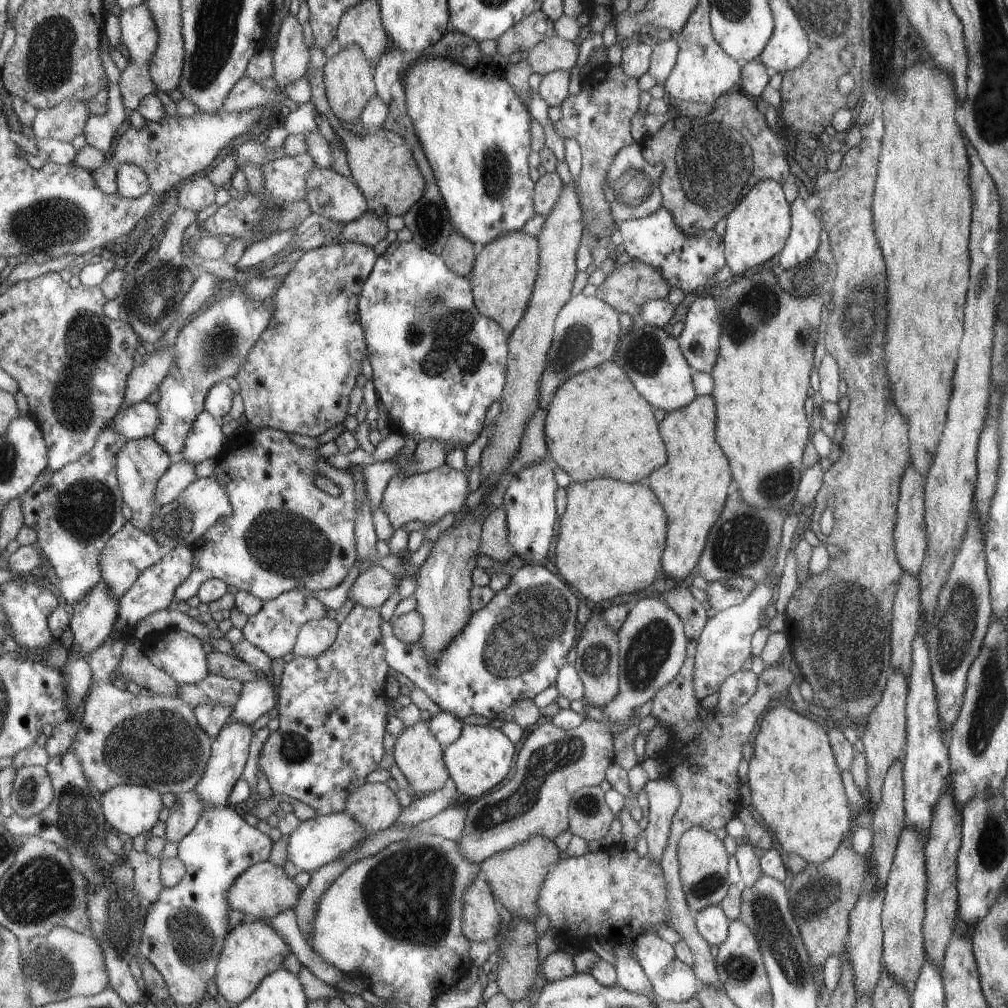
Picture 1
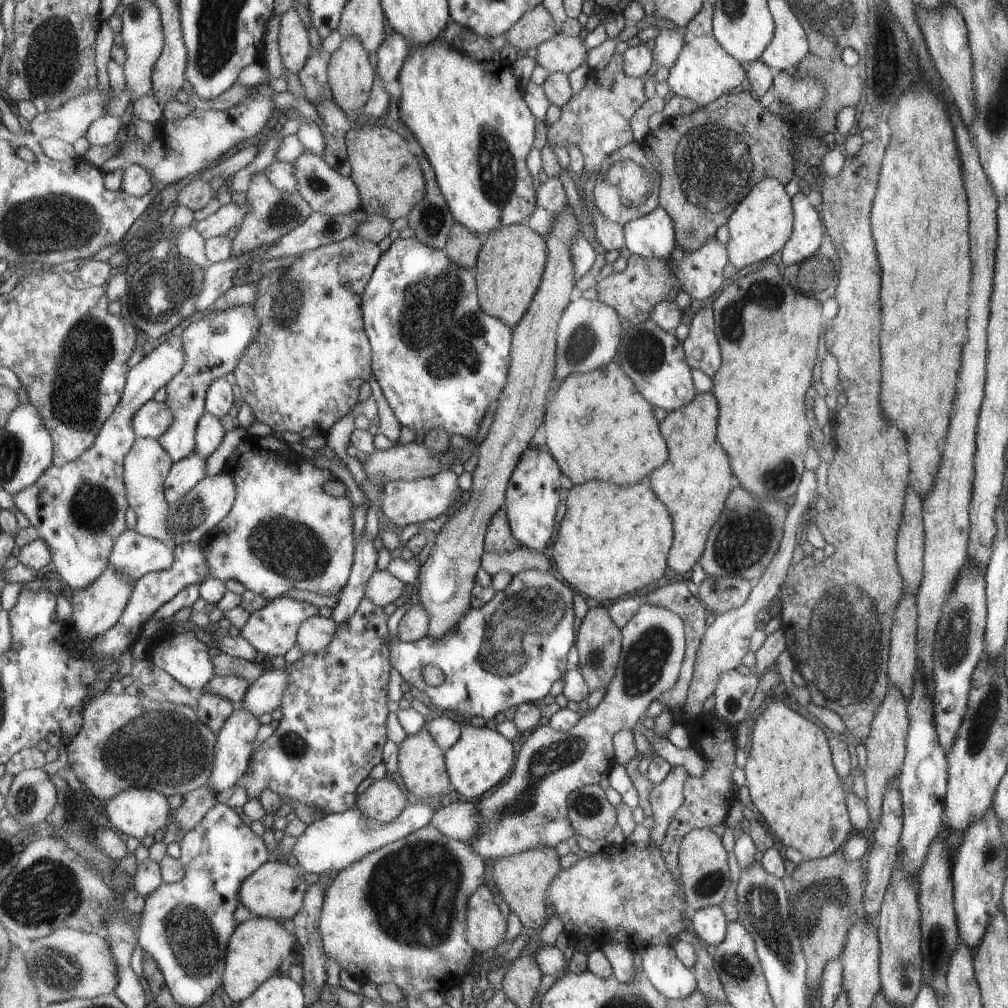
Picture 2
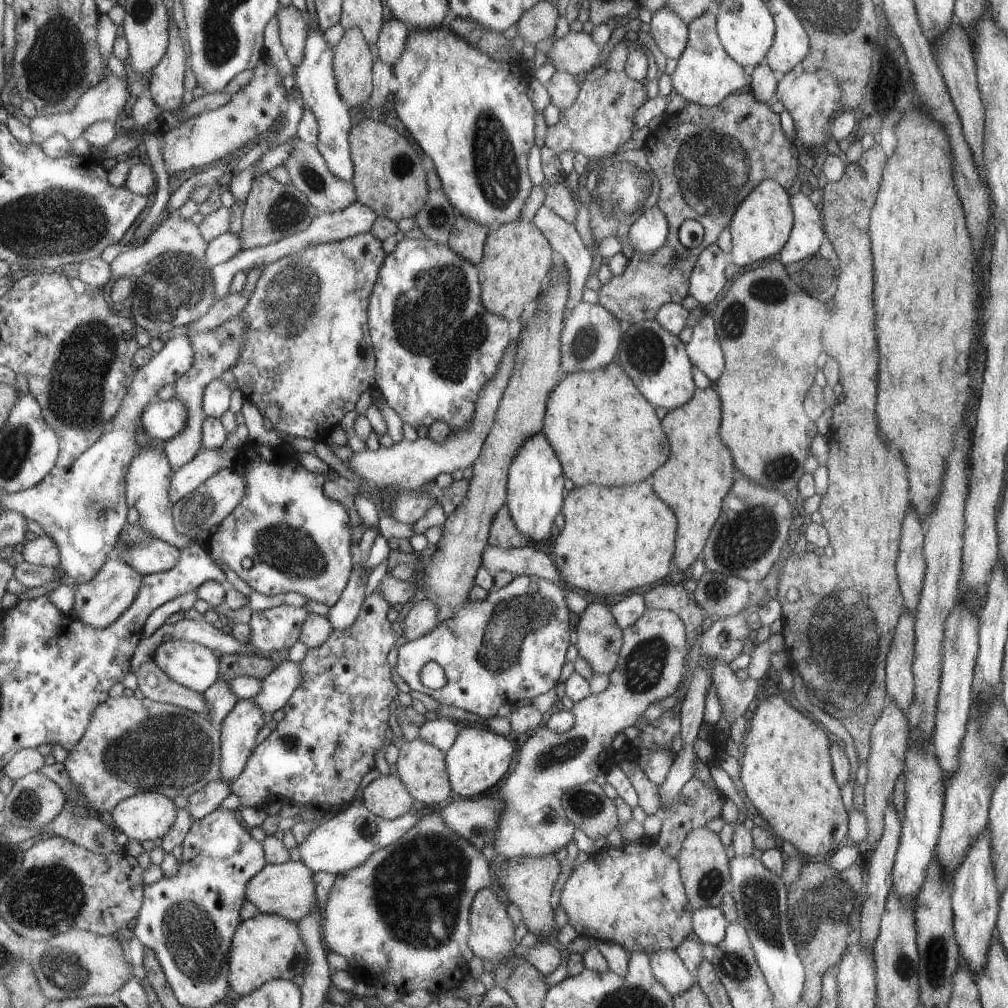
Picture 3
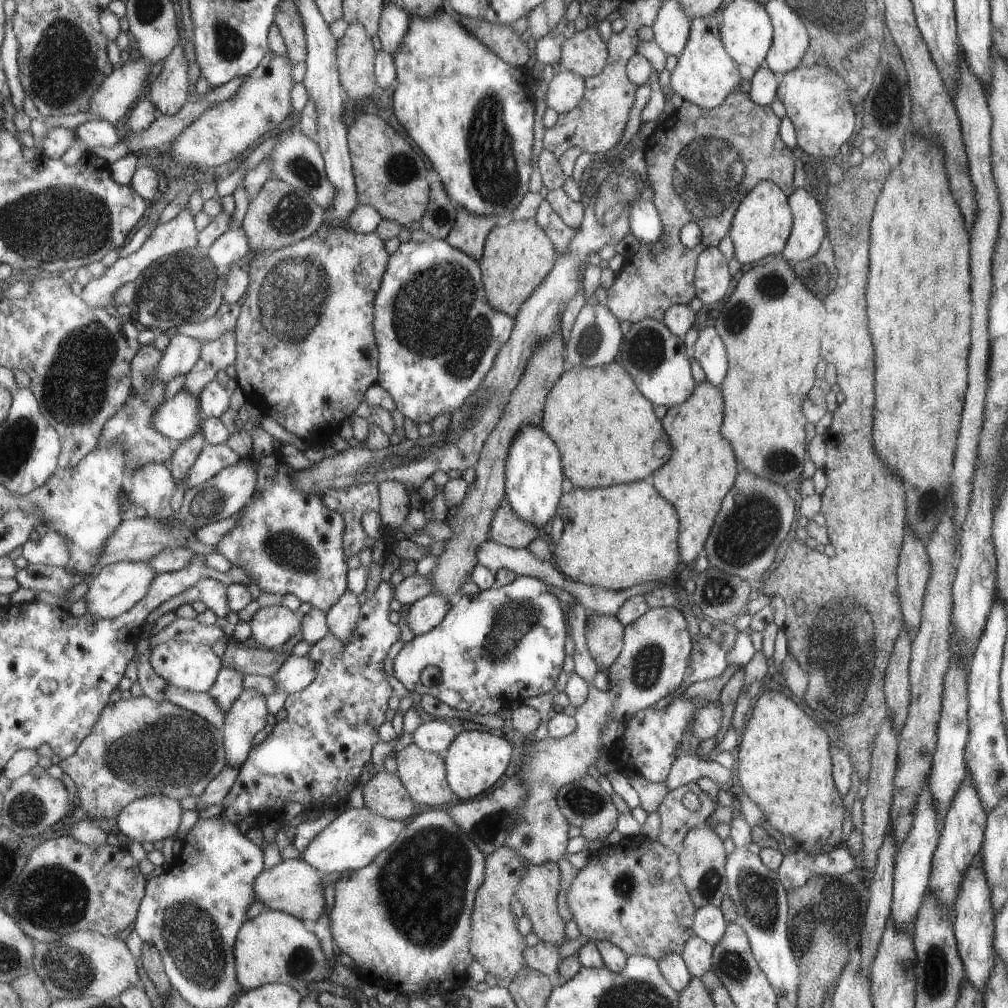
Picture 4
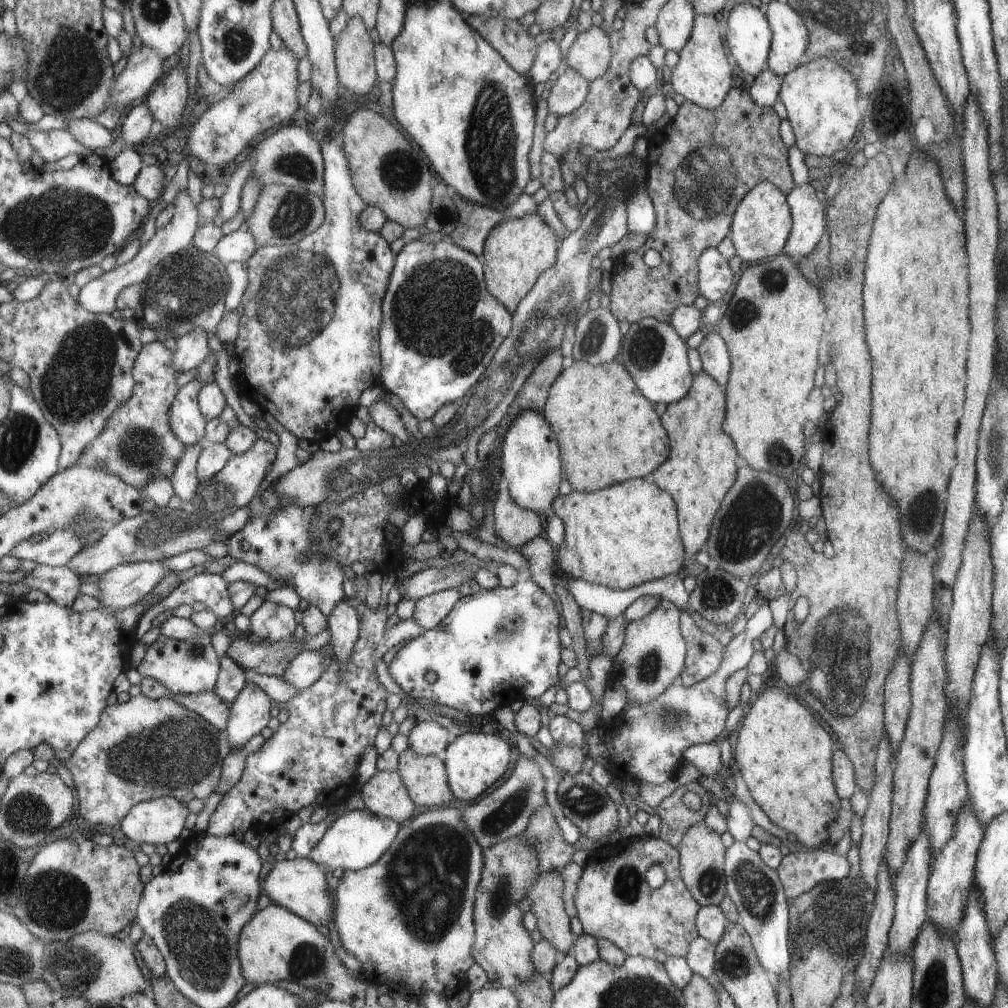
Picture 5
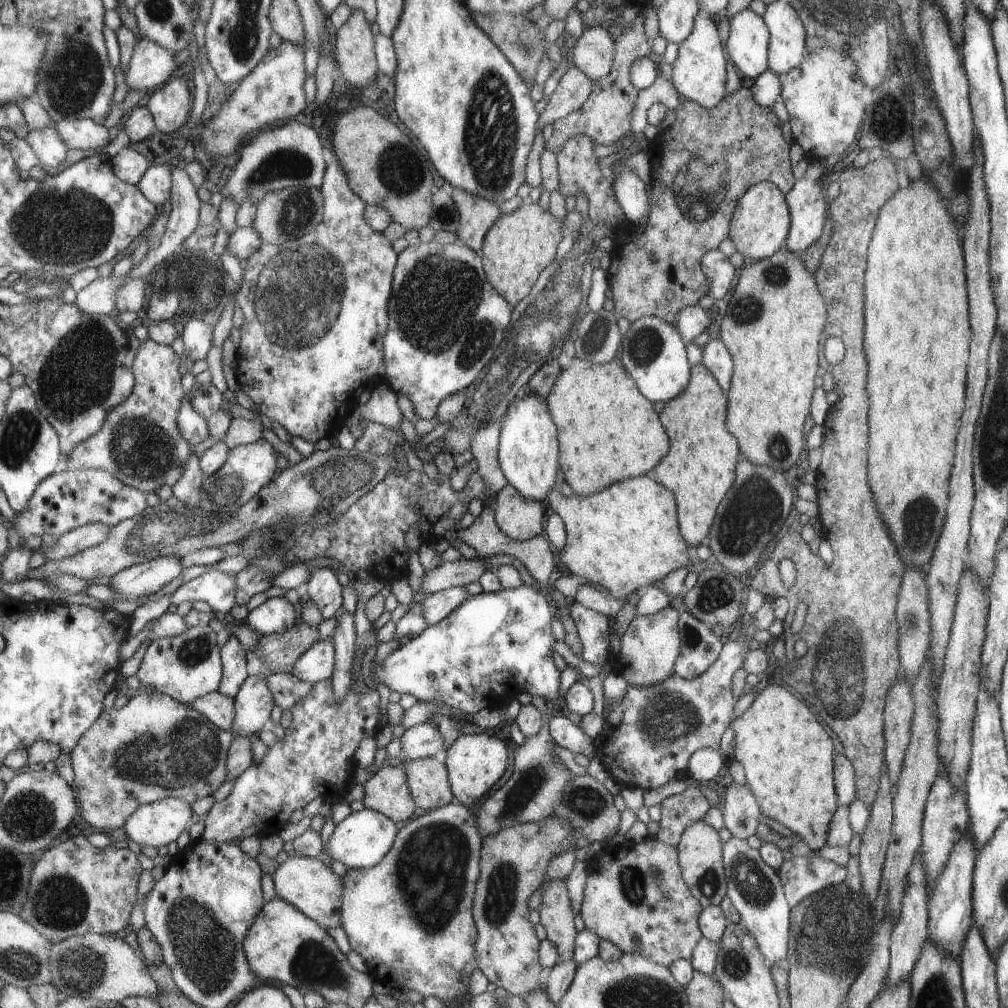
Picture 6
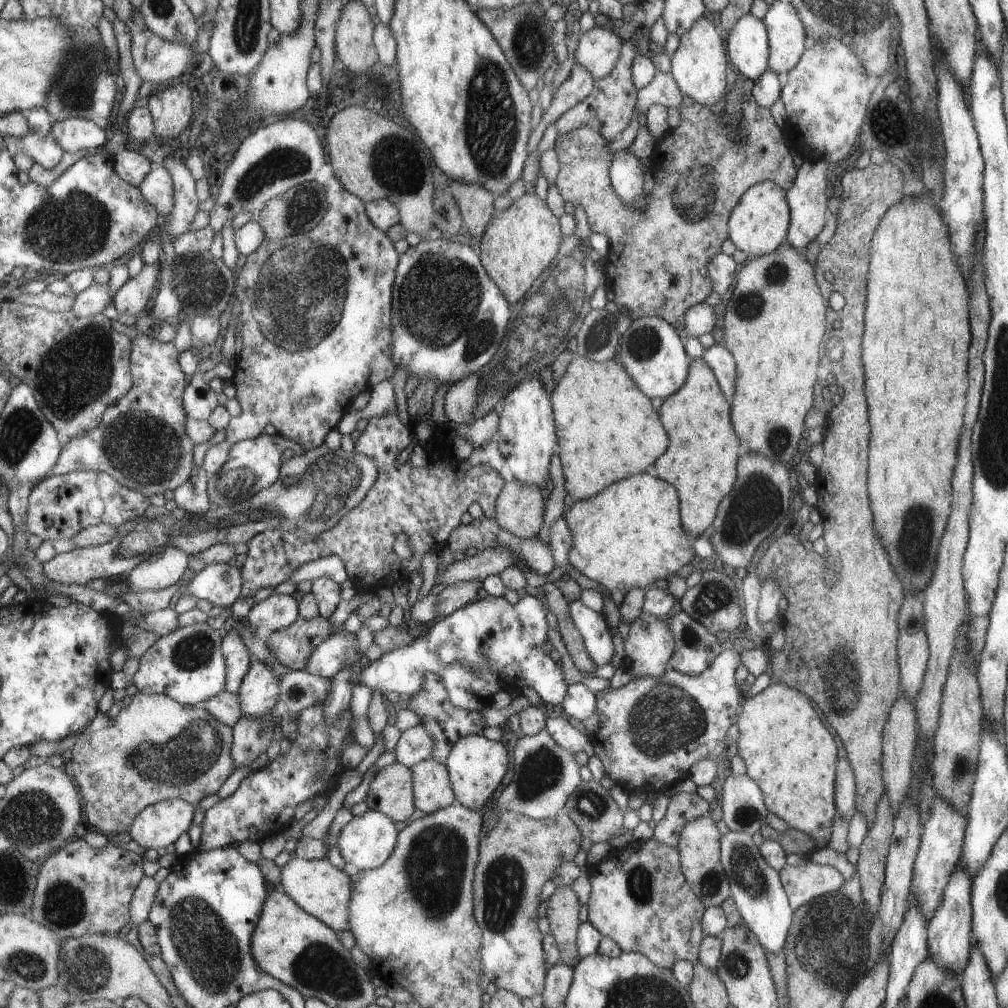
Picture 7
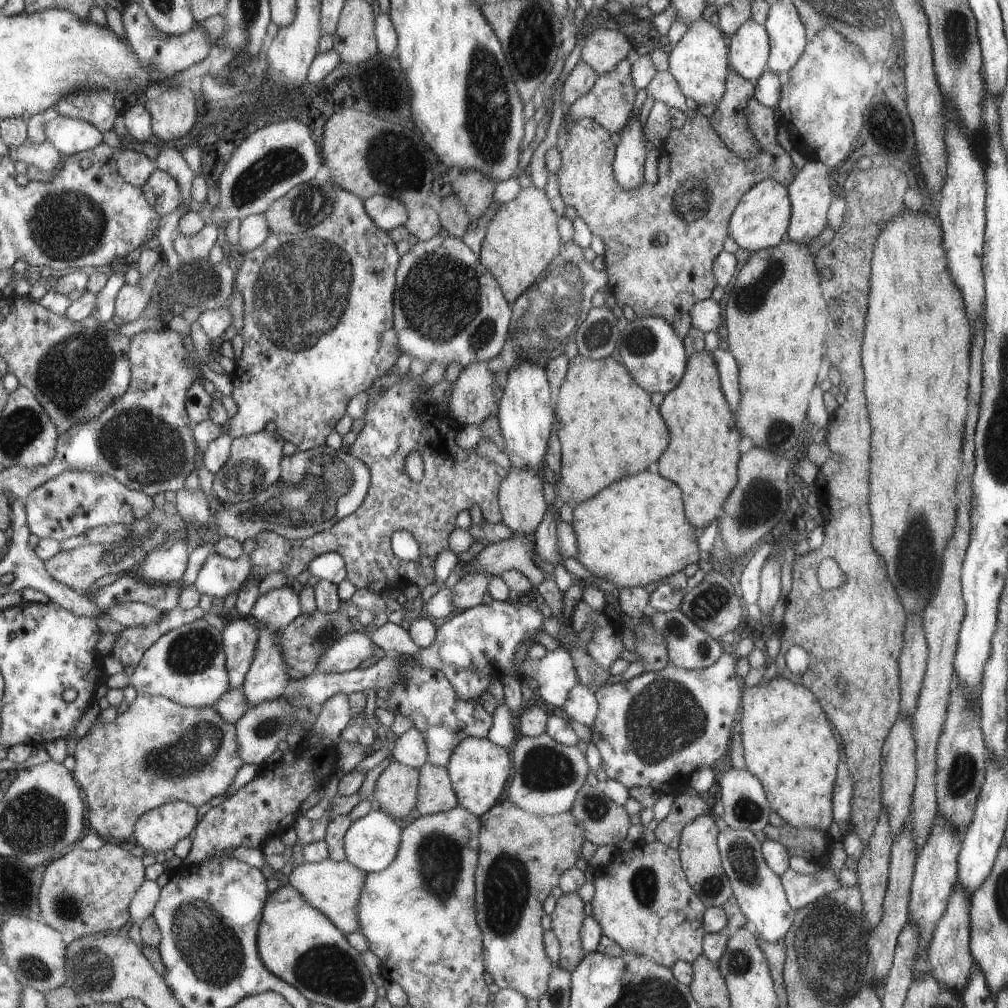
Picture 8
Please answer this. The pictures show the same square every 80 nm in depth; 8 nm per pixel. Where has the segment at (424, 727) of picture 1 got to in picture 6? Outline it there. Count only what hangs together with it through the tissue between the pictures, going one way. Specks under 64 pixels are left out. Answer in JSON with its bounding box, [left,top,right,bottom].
[401,757,455,811]

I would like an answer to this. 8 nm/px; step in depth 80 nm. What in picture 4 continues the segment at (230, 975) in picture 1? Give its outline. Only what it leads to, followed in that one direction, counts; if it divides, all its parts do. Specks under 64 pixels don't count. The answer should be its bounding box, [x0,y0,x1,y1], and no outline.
[234,909,331,991]

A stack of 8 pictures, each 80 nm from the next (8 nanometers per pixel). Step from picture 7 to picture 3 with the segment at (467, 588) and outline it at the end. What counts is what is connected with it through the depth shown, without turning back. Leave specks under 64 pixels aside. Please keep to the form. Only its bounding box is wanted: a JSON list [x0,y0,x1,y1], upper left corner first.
[400,598,438,641]

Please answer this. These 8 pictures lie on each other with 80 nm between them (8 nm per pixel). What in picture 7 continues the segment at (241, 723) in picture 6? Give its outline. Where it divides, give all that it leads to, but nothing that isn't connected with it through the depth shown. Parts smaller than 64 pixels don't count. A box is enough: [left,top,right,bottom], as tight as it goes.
[239,661,280,717]

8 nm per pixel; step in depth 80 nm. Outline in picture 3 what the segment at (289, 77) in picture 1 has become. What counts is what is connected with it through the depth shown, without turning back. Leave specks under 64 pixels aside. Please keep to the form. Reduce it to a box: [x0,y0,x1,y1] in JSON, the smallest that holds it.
[277,3,308,68]

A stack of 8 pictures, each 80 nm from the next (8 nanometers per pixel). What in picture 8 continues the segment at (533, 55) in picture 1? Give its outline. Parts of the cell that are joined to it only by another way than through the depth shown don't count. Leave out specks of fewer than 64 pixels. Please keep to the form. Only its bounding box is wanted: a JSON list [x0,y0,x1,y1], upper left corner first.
[580,29,629,74]

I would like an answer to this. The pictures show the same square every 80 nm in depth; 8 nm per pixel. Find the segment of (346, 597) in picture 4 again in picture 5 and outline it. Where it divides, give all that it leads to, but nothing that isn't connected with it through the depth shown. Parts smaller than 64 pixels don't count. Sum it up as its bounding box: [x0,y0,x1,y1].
[326,600,358,673]

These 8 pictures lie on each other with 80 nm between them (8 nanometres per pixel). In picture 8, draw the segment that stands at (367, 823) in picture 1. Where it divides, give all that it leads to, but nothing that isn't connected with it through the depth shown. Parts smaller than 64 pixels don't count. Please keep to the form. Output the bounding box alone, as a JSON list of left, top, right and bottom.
[369,760,418,822]

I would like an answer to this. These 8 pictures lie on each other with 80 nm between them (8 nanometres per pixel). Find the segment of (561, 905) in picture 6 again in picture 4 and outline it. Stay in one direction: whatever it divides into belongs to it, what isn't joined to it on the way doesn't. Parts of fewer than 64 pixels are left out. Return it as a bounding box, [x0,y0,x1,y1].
[516,862,566,948]

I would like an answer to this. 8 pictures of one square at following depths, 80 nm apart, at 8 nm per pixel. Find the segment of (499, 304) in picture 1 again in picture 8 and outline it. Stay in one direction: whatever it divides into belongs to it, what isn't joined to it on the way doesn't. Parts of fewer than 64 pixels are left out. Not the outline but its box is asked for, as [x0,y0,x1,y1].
[480,185,559,302]

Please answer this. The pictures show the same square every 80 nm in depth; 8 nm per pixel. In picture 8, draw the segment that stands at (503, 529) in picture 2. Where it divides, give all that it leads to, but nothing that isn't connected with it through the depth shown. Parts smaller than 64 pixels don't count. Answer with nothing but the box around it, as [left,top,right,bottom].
[499,468,547,535]

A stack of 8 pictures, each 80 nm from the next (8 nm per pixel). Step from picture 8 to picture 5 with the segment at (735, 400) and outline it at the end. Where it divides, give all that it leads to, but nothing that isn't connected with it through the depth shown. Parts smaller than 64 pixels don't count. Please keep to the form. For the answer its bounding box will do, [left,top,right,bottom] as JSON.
[696,333,731,387]

